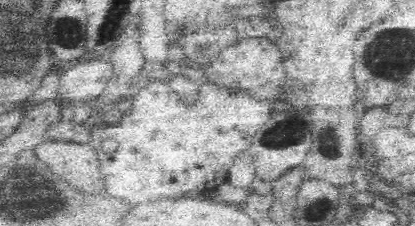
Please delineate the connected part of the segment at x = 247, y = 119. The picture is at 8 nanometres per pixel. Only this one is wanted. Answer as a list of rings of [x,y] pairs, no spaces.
[[[153,80],[151,84],[147,84],[143,90],[139,90],[137,94],[133,95],[133,104],[131,104],[131,110],[121,110],[121,108],[113,114],[119,114],[123,112],[123,118],[118,116],[116,118],[117,123],[115,126],[107,126],[107,128],[99,128],[97,132],[93,132],[91,136],[91,146],[93,150],[97,150],[97,144],[99,144],[99,150],[101,150],[101,142],[107,140],[107,138],[115,138],[117,140],[117,150],[111,152],[113,156],[97,156],[99,158],[99,172],[101,172],[101,180],[103,180],[103,192],[107,196],[115,196],[115,198],[121,198],[121,200],[127,200],[129,204],[143,204],[147,200],[159,200],[159,198],[169,198],[169,196],[185,196],[187,192],[193,192],[193,190],[213,190],[217,186],[221,186],[223,182],[227,180],[227,174],[229,168],[233,166],[235,158],[241,154],[241,152],[247,151],[247,148],[251,146],[251,138],[253,135],[269,118],[271,118],[271,112],[273,112],[273,106],[275,102],[269,98],[260,98],[253,93],[247,94],[249,91],[241,90],[241,88],[225,88],[225,86],[219,86],[215,82],[205,82],[199,86],[199,92],[197,92],[197,100],[191,102],[191,104],[183,104],[179,94],[173,92],[173,88],[165,82],[165,80]]]

